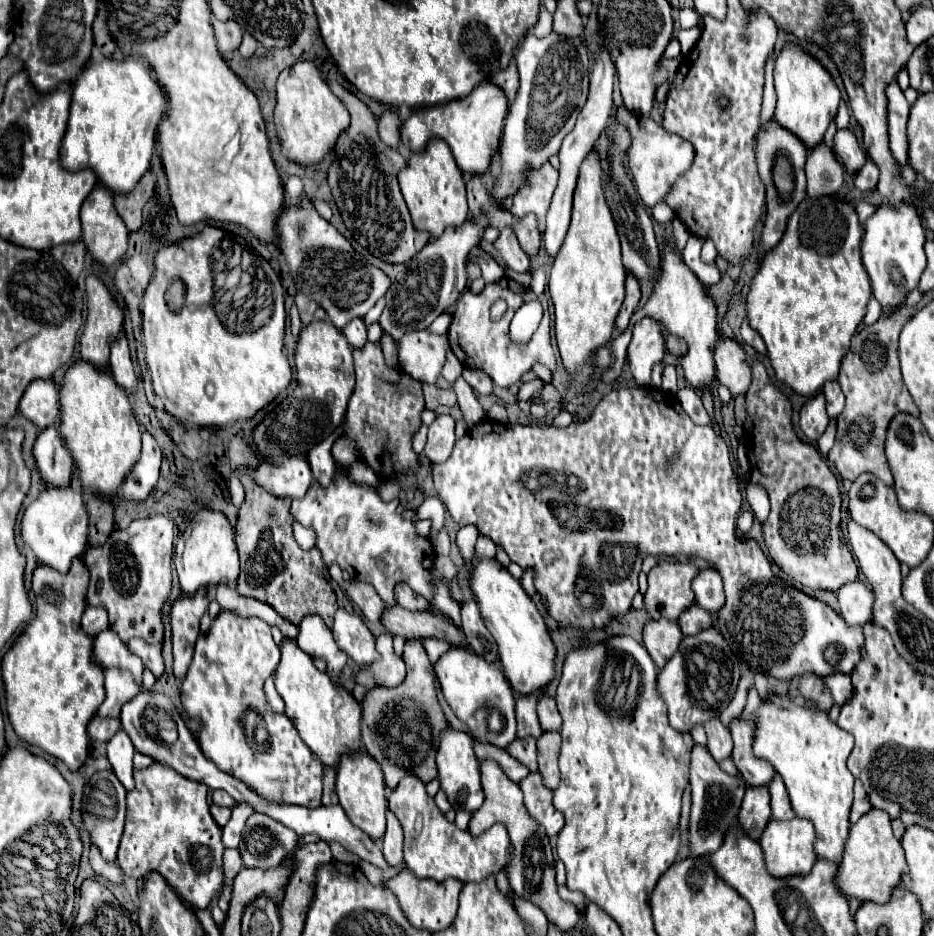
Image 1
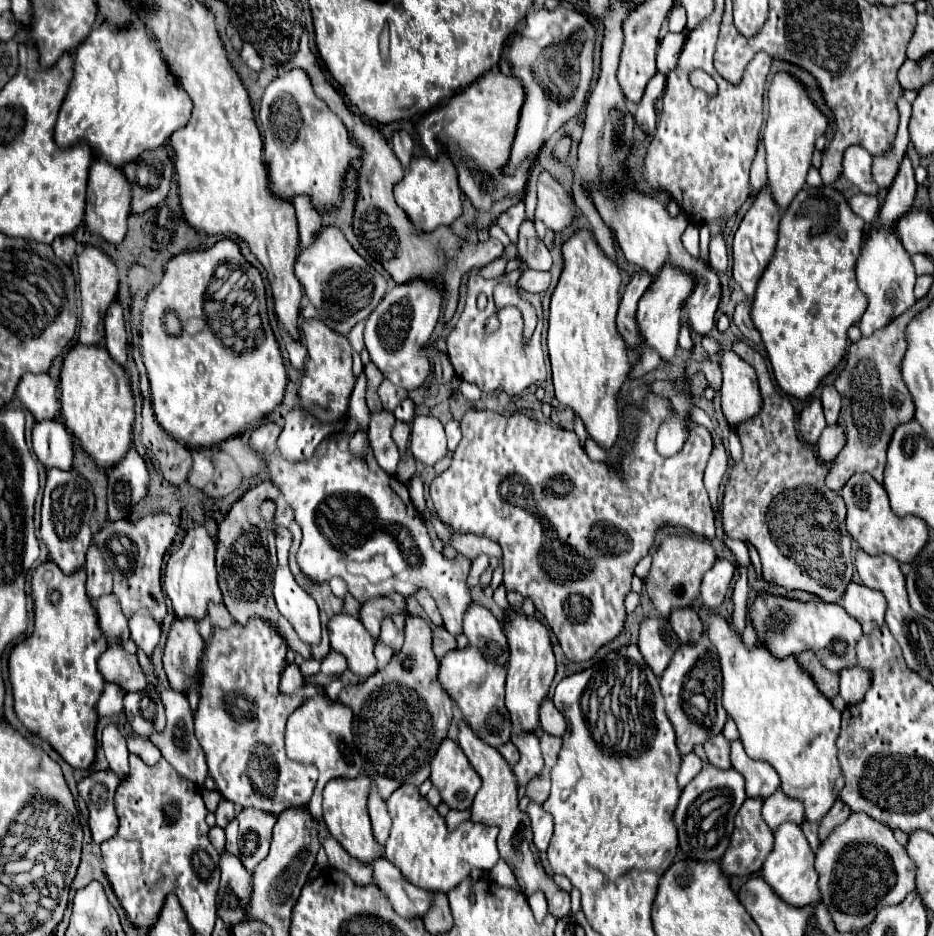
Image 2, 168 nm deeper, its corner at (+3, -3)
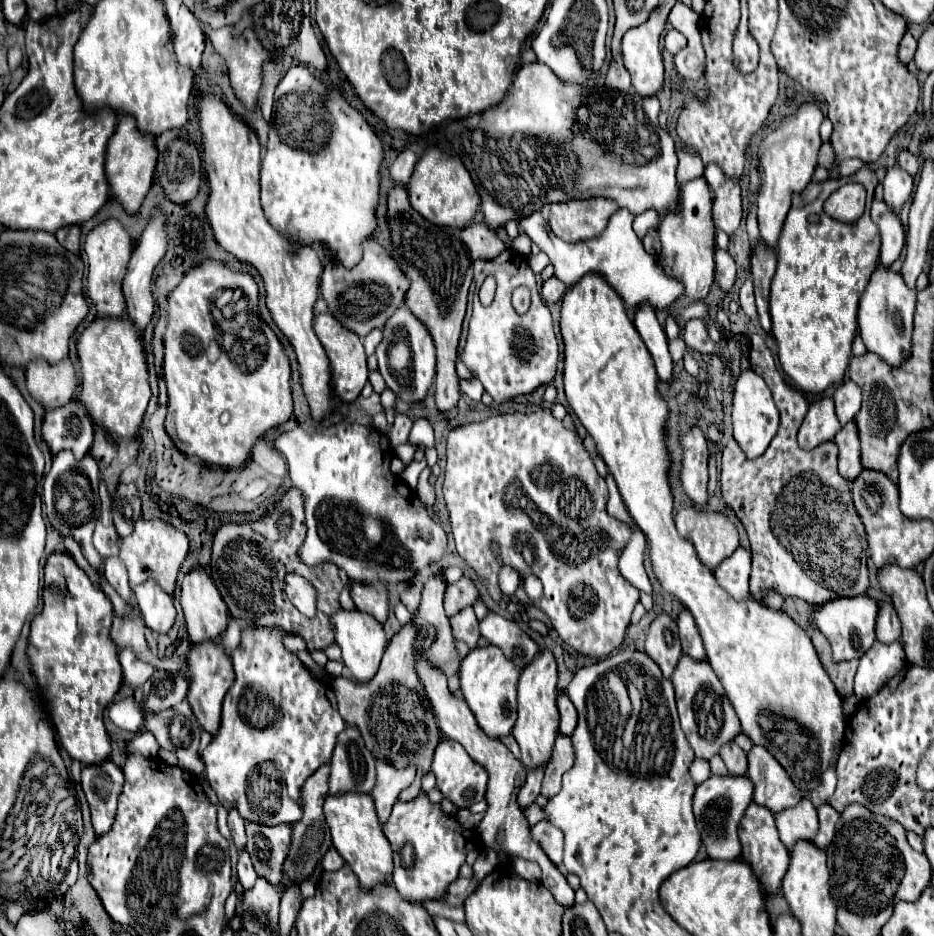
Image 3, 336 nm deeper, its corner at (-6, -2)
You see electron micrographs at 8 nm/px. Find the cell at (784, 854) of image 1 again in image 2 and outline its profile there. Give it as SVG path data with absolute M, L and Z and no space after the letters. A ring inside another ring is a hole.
M784 823L774 831L774 849L762 867L762 875L766 883L774 889L778 897L794 907L808 907L820 903L820 889L818 889L818 873L814 869L814 851L806 841L802 829L794 823Z

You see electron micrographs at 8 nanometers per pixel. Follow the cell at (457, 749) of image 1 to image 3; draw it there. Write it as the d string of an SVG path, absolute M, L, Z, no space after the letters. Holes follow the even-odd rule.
M443 740L435 748L435 758L431 766L435 778L437 778L437 788L443 792L445 798L449 798L453 804L459 808L471 808L473 804L481 802L485 798L487 790L487 770L473 762L473 758L467 754L467 750L455 742L455 740Z

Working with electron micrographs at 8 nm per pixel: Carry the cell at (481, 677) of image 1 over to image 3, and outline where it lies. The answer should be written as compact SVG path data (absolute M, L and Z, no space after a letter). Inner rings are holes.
M485 646L471 650L463 660L459 668L461 678L461 694L465 702L469 704L471 712L479 720L479 726L483 732L491 738L503 738L513 730L513 724L517 720L517 678L519 668L497 648L497 646Z

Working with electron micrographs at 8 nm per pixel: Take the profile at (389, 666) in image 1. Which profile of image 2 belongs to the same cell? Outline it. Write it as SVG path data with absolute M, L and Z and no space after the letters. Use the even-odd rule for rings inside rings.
M386 617L384 623L382 623L382 633L380 633L380 639L384 643L390 643L394 651L398 651L398 647L402 645L402 639L404 639L404 631L396 627L394 619L392 617Z

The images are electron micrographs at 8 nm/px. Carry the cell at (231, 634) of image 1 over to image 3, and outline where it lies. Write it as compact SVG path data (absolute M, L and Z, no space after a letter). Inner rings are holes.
M245 628L241 644L231 654L235 682L223 700L221 726L201 754L207 766L205 776L219 804L228 810L237 808L245 820L265 826L295 824L301 820L301 786L319 766L331 760L337 734L345 728L337 706L327 698L329 686L317 680L307 666L283 646L283 638L285 632L281 628ZM255 766L259 766L259 810L253 810L247 798L249 774Z

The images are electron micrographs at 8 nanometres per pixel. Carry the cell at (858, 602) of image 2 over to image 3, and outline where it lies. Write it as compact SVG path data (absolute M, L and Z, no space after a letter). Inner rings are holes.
M877 600L879 606L879 614L877 614L877 624L875 624L875 634L877 640L883 644L891 644L899 638L901 634L901 622L899 616L895 614L895 608L885 602L885 600Z

